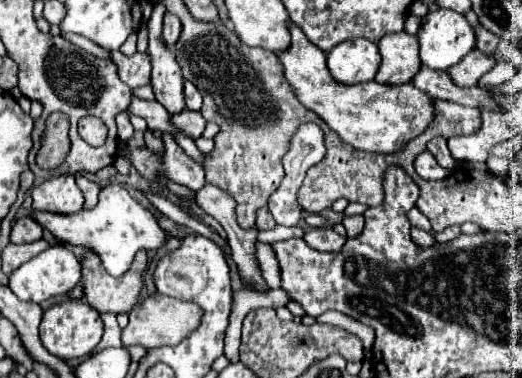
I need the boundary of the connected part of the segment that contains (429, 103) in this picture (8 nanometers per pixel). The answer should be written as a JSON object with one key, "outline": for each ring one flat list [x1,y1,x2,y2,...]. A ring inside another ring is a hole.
{"outline":[[290,23,290,35,292,35,292,45,286,53,278,53,282,65,284,65,284,77,286,81,294,87,298,99,312,109,314,113,318,113,338,135,344,143,352,145,354,149,360,151,368,151,368,153,396,153,402,151,404,145,418,137,434,119,434,99,416,89,410,83,402,83,402,85,380,85,376,81,366,81,366,85,338,85,338,81,334,81,328,73,326,67,326,55,316,47,310,45,310,41,306,41,306,35,302,33,302,29,298,29,294,23]]}

